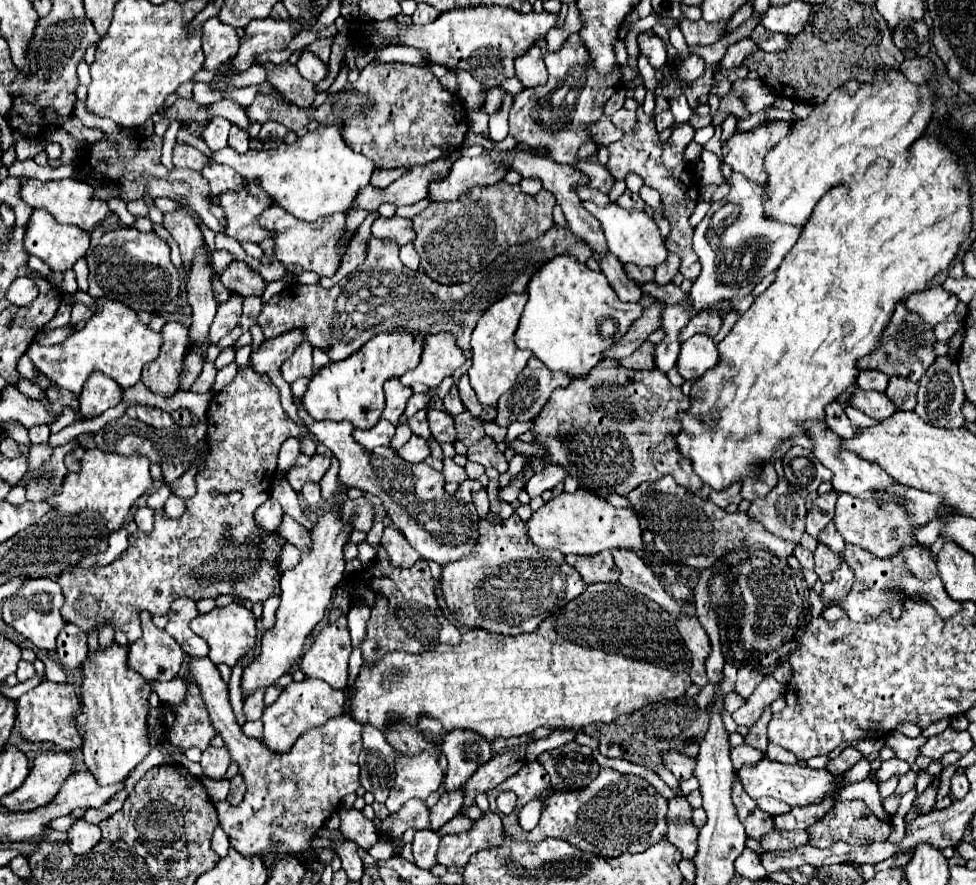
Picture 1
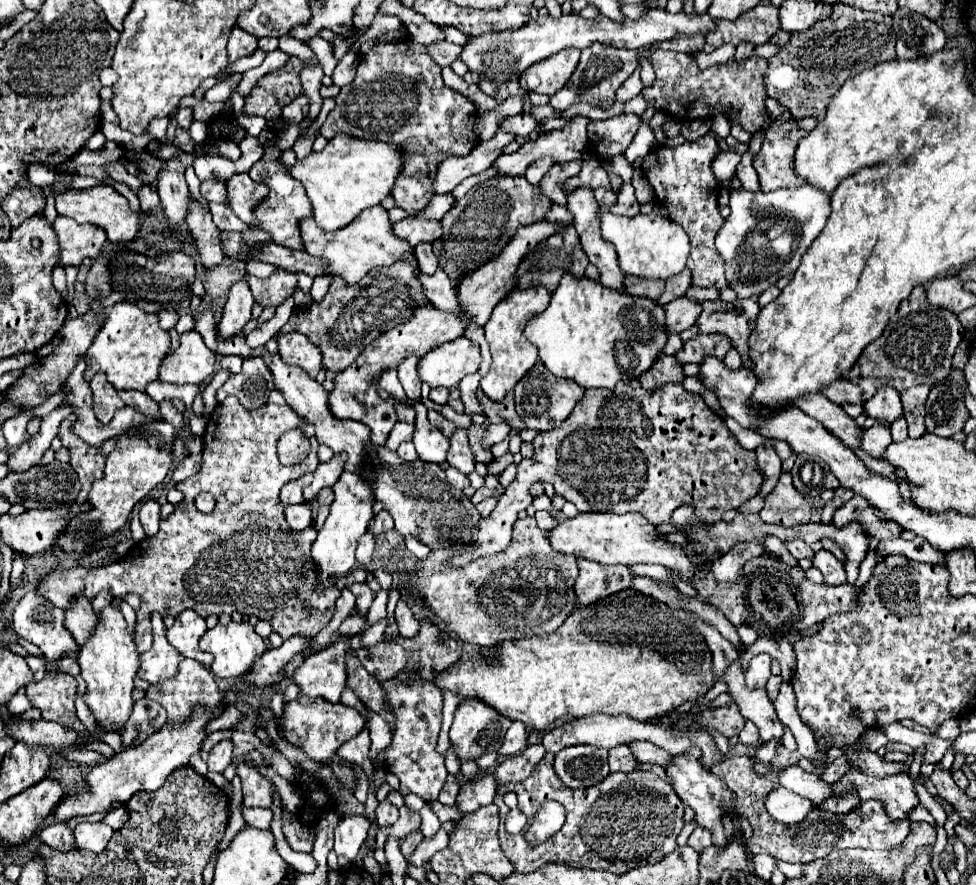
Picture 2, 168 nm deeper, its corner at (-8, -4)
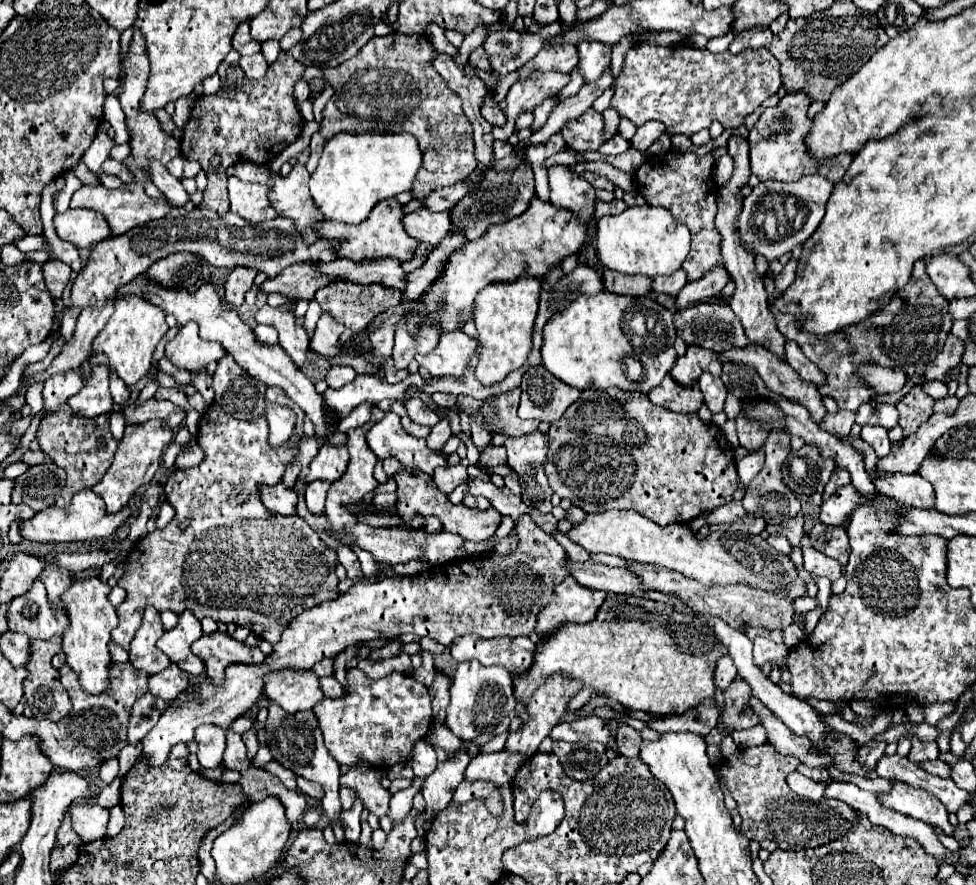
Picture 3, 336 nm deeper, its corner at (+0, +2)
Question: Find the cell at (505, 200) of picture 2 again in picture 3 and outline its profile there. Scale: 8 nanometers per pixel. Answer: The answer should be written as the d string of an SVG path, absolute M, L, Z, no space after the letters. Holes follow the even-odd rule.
M522 162L512 172L498 172L490 170L482 182L482 188L476 190L470 196L464 196L454 208L452 208L452 230L464 232L466 240L480 238L490 224L508 222L514 216L520 216L526 208L530 198L534 196L534 174L528 162Z

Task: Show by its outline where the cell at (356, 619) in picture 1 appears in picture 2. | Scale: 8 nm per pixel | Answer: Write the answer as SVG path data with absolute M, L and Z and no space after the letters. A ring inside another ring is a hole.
M352 584L352 588L354 588L354 594L356 594L358 612L360 612L360 616L366 616L374 598L376 598L376 594L366 584Z

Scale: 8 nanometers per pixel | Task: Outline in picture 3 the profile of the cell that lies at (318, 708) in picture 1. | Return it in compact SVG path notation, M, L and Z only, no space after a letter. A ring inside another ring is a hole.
M352 668L346 674L346 682L348 682L348 690L332 700L332 698L324 698L322 702L318 702L312 710L318 716L324 740L326 740L326 748L332 754L332 758L338 764L346 764L346 766L354 766L354 762L364 760L372 766L394 766L400 760L404 760L406 756L412 754L412 746L426 738L430 726L432 726L432 708L430 708L430 694L428 688L420 682L414 680L412 674L400 674L400 672L390 672L388 676L370 682L364 672L360 668Z

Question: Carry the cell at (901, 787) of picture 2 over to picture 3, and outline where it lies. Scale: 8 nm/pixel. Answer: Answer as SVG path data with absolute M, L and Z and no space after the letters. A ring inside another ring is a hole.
M894 782L892 792L878 794L878 800L894 812L912 816L942 830L946 836L952 836L954 832L954 826L948 822L948 810L934 794L926 790L908 786L904 782Z

